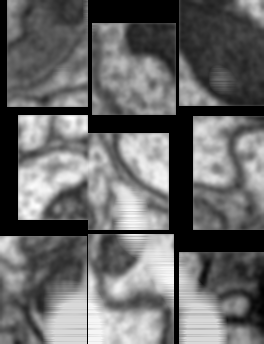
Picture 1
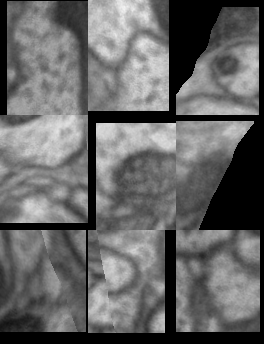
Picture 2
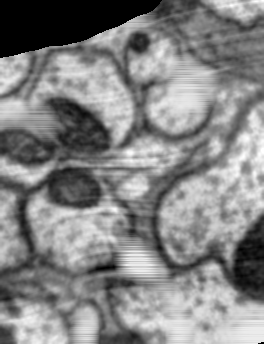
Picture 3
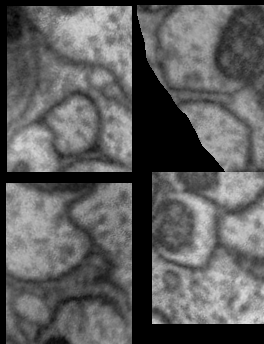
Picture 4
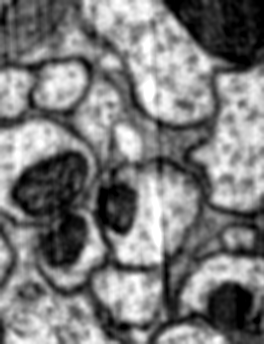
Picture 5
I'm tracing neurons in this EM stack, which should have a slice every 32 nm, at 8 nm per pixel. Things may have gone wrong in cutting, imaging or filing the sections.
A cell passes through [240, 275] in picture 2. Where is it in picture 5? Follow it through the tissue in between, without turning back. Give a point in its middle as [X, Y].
[132, 297]

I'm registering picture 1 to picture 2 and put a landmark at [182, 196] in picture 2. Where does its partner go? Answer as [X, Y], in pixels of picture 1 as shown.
[263, 307]

